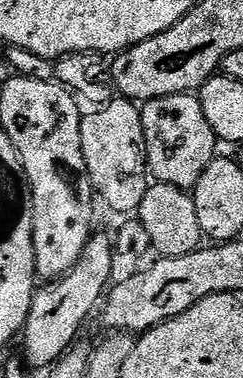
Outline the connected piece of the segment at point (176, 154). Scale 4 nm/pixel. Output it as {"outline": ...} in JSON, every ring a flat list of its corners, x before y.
{"outline":[[187,92,160,96,141,107,146,163,149,173,155,174,159,183,179,186,189,191,204,176,204,168,216,157,220,140,212,132,212,124,204,117,204,108,197,93]]}

